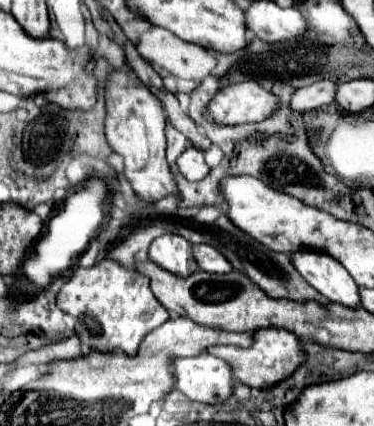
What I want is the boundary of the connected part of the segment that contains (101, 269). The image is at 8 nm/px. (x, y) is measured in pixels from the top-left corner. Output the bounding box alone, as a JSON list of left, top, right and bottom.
[57,258,169,354]

